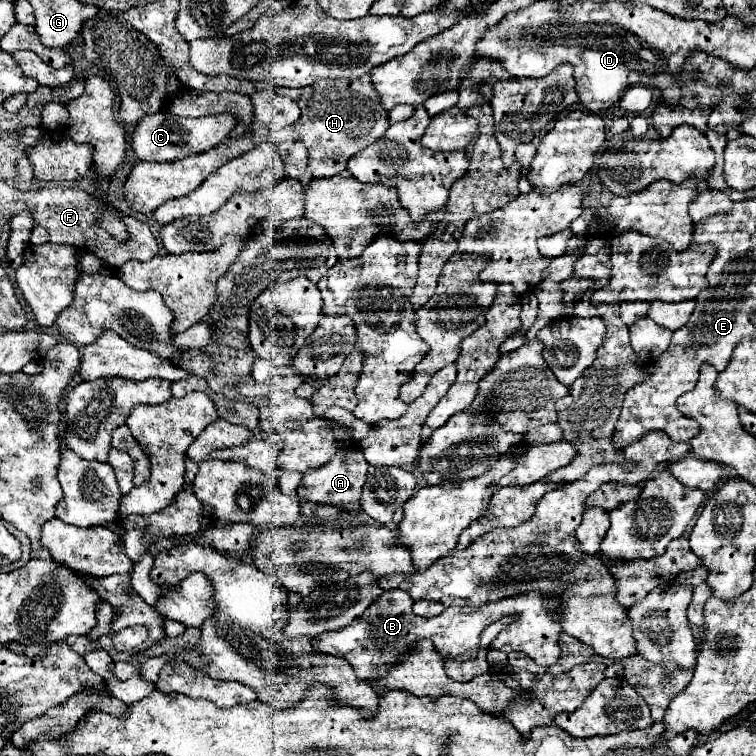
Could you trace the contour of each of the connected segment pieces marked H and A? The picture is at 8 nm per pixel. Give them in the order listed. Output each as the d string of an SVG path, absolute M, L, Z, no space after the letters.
M369 75L359 79L321 79L313 87L277 91L291 97L301 109L299 125L293 125L293 131L309 149L309 163L311 159L333 161L335 171L345 171L351 157L375 143L389 129L387 111L381 109L379 95L371 85Z
M349 445L345 449L339 449L327 465L303 473L301 483L297 487L297 495L301 499L309 499L313 503L327 503L327 505L337 505L347 511L357 511L361 489L363 489L365 477L367 477L367 469L369 469L369 465L367 465L359 445Z

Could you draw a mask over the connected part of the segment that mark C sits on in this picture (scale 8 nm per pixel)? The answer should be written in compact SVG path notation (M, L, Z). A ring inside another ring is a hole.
M159 111L155 115L143 117L137 123L137 127L133 131L131 149L135 151L135 155L141 161L157 161L157 163L179 161L179 159L185 159L195 153L203 153L203 151L219 145L233 127L235 127L235 117L229 113L207 115L201 119L183 119L183 117L175 117L173 113Z

